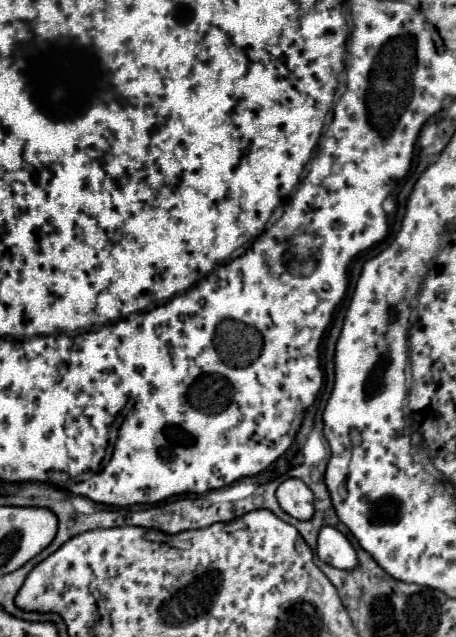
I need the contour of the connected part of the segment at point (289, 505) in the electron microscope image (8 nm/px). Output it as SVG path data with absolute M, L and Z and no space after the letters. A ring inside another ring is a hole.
M289 478L277 488L277 500L281 508L297 520L311 520L315 512L313 492L303 480L297 480L297 478Z

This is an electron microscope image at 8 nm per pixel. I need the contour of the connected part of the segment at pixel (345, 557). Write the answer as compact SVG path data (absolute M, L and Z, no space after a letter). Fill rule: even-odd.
M325 526L319 532L317 556L339 570L355 570L357 568L357 552L351 542L333 526Z

